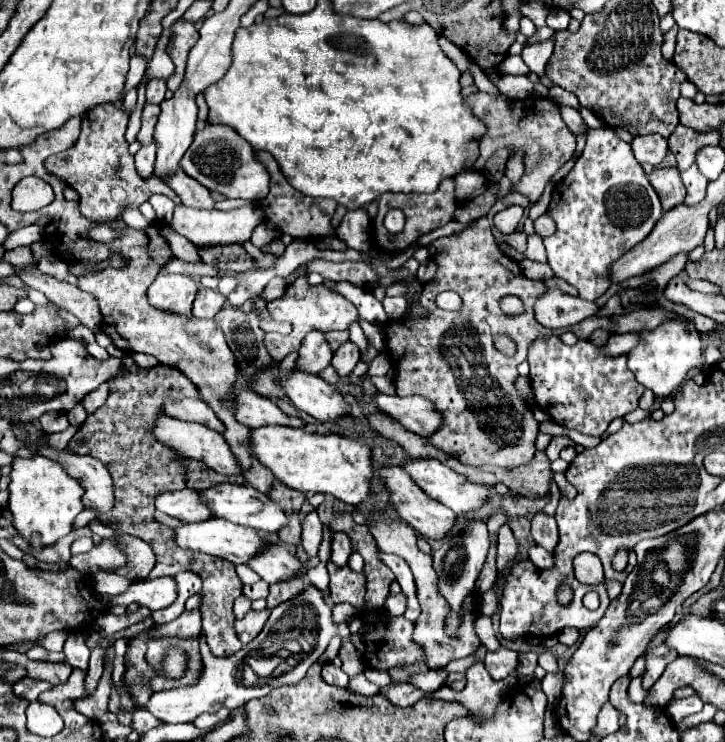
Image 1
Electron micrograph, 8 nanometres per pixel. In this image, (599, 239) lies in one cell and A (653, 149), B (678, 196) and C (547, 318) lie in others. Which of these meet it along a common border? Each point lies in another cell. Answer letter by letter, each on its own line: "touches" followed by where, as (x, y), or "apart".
A: touches (633, 155)
B: touches (655, 192)
C: touches (585, 299)

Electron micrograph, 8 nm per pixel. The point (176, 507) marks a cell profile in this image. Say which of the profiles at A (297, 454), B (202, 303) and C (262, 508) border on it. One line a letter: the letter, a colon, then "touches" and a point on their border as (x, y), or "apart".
A: apart
B: apart
C: touches (204, 503)

